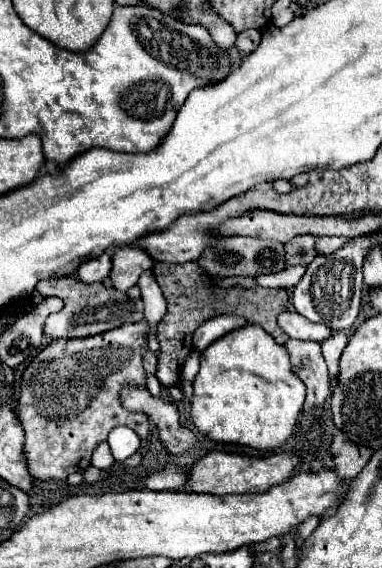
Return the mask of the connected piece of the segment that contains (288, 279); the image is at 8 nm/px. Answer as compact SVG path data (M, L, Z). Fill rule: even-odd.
M301 264L289 267L276 274L261 274L256 276L257 285L264 288L293 288L300 281L307 269L307 265Z

